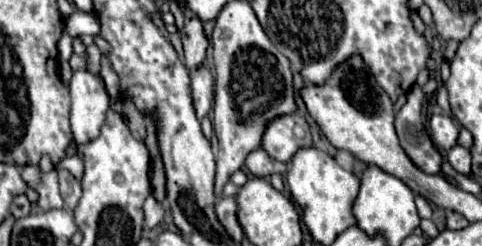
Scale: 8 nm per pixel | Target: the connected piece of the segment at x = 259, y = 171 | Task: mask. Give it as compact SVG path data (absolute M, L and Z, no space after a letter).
M264 149L252 151L252 155L248 155L248 159L246 159L246 167L256 177L270 177L274 173L278 173L278 175L286 173L286 165L272 159Z

